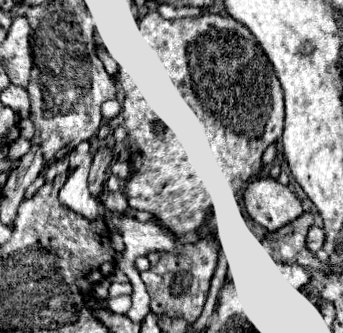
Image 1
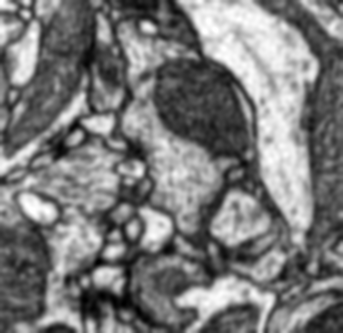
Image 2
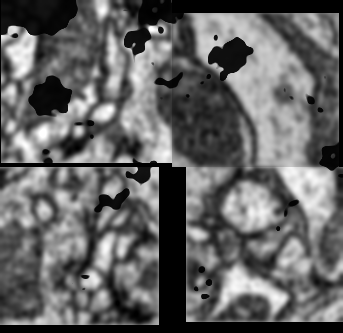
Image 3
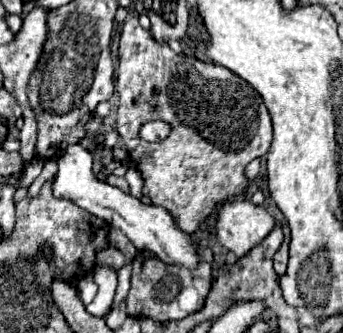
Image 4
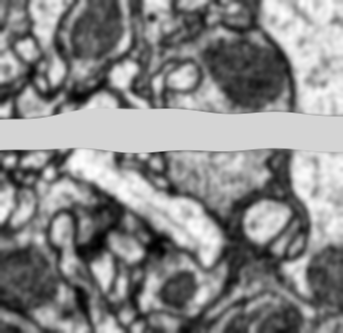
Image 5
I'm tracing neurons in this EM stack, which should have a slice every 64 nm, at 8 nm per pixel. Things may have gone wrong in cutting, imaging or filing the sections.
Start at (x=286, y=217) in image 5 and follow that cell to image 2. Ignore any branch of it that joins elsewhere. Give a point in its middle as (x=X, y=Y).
(x=240, y=220)

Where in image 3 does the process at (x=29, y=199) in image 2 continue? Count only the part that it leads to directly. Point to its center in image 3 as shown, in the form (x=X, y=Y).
(x=45, y=212)

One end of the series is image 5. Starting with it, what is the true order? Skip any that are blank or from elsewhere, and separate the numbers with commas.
5, 4, 1, 3, 2

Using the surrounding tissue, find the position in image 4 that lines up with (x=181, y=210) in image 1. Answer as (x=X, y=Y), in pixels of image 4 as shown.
(x=174, y=210)

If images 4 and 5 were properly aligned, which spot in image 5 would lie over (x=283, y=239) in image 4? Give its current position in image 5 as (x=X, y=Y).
(x=300, y=230)

